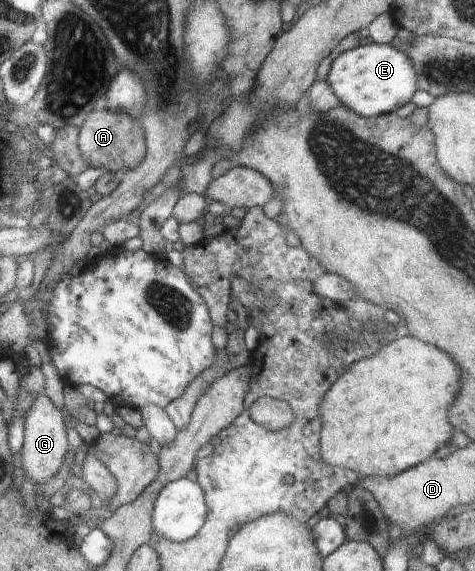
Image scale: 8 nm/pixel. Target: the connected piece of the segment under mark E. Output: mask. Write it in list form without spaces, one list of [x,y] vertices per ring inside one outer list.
[[[367,43],[351,50],[341,51],[334,58],[327,75],[327,83],[340,103],[363,117],[395,112],[412,101],[417,91],[417,73],[411,59],[395,49],[394,44]]]

